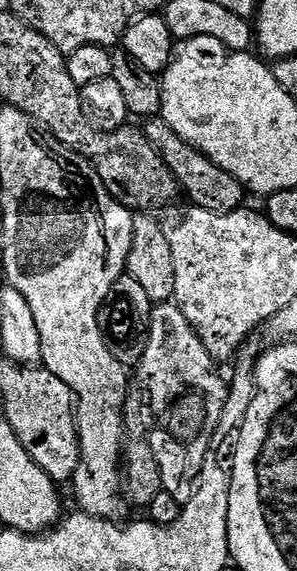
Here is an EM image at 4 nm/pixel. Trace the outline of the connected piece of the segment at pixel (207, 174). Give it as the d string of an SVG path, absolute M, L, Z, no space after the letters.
M159 116L152 117L144 123L143 129L147 140L151 140L155 152L163 156L167 168L171 168L175 176L178 187L190 198L188 201L192 205L216 214L230 214L246 205L245 185L235 180L231 172L227 172L222 166L212 162L202 150L196 150L194 146L187 144L187 140L183 140L183 136L179 136L179 132L171 128L171 124L167 124Z

